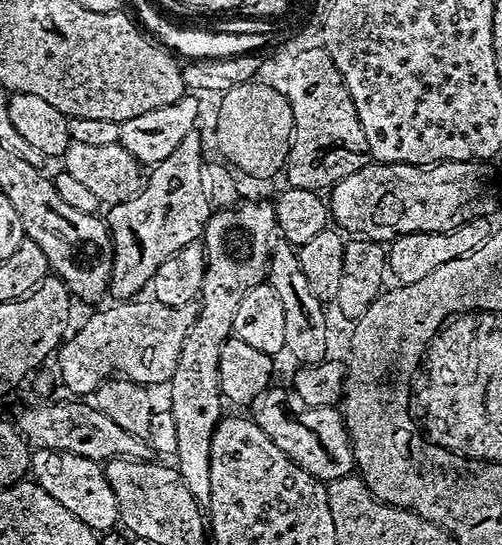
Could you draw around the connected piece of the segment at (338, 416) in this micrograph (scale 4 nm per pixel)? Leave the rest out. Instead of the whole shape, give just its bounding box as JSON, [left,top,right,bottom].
[254,385,356,483]

